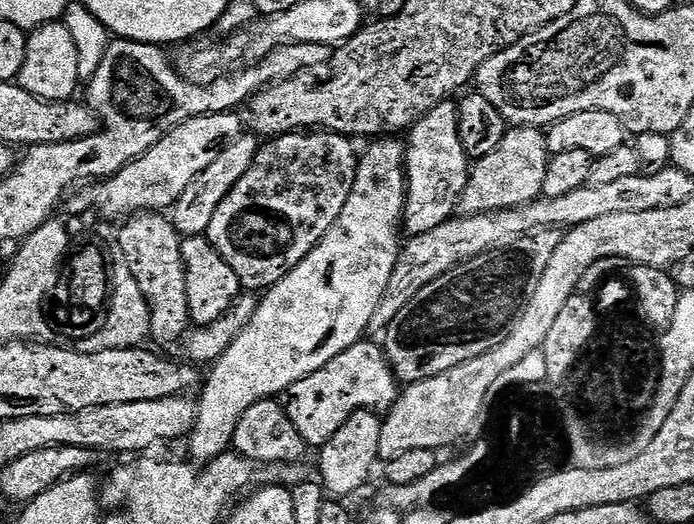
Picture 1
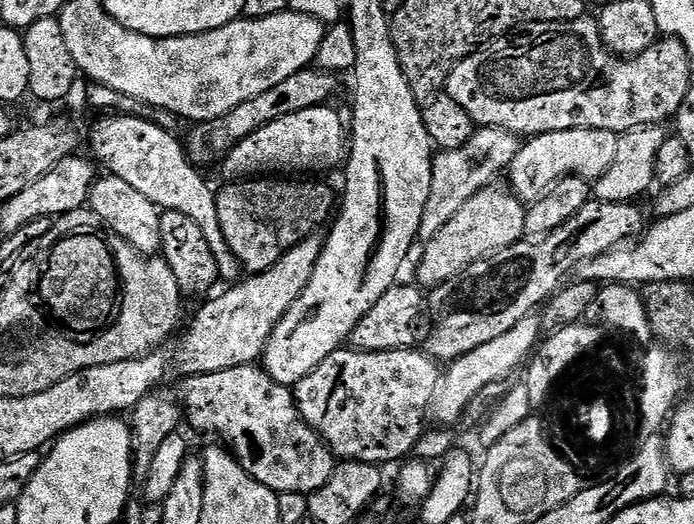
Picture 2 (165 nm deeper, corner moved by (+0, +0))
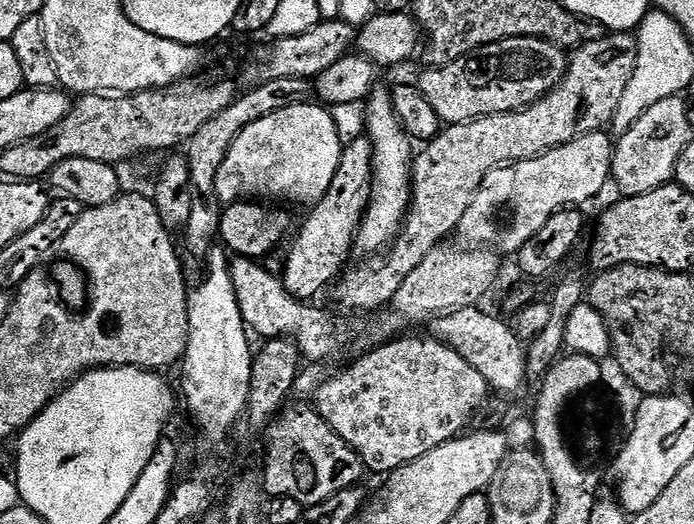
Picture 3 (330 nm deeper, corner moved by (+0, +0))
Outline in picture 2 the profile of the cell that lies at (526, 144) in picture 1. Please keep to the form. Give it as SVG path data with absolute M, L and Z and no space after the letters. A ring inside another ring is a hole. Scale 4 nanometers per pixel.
M500 182L488 184L482 190L434 234L434 238L423 245L424 257L416 268L416 276L419 287L424 290L431 290L454 278L466 266L478 262L487 256L493 256L498 250L502 250L511 244L525 239L524 234L524 213L525 205L519 196L512 191L511 187L500 185Z

